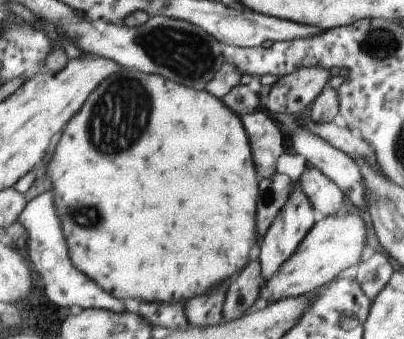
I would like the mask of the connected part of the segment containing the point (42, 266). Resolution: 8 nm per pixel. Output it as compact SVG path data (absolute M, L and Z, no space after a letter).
M49 187L41 194L28 201L28 204L19 214L18 223L20 223L29 232L27 241L28 250L30 250L30 260L36 268L36 272L42 276L46 292L50 300L62 308L70 306L79 306L81 309L97 308L108 309L114 312L124 312L124 302L121 299L116 300L115 296L108 294L104 288L89 276L86 276L71 259L71 250L68 248L64 230L60 218L58 218L58 209L53 197L53 190Z

